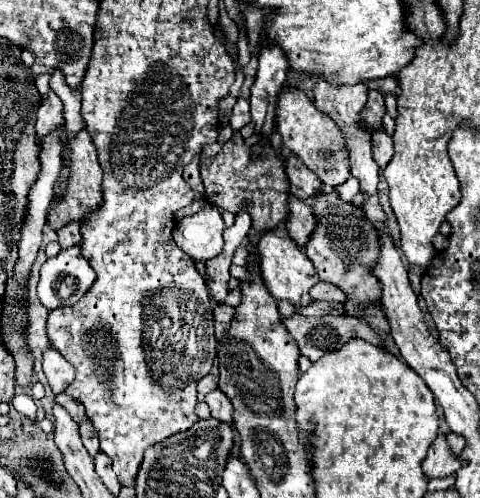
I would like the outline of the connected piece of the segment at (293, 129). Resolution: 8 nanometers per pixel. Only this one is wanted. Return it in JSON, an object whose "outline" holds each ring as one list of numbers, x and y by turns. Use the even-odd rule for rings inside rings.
{"outline":[[291,88,281,90,277,100,277,130,283,138,283,146,291,150,295,156,301,158,301,162,315,174,319,180,329,186,337,188,339,184,345,184,349,178,349,158,345,148,345,138,341,130,335,126,327,114,321,114,315,104,301,92,291,92]]}

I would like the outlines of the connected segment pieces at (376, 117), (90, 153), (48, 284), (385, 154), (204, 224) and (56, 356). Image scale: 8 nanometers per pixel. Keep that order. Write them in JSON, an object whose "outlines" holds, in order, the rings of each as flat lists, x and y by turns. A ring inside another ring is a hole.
{"outlines":[[[371,90,367,104,361,112,361,120,371,128,377,130,381,126,381,116,385,114,385,104,383,104,383,92,379,90]],[[81,130,71,142,69,142,69,160,67,160,67,166,69,166,69,172,71,172,71,178,69,178,69,184,63,192,63,200,57,202,49,216,47,216,47,224,53,228,53,230,61,230,63,226,71,224,71,222,79,222,83,224,91,212,95,212,99,206,101,206,101,178,103,178,103,170,97,162,97,152,95,152,95,146,91,142,91,136]],[[71,246,43,264,37,294,45,308,55,310,61,306,73,306,93,282,95,272,81,256,81,248]],[[383,128,373,132,373,160,379,164,381,170,389,164,391,156,393,156,393,140,391,140,391,136]],[[205,204,197,214,185,216,173,230,175,244,193,260,215,258,223,248,223,218,217,206]],[[55,348,45,350,45,354,43,354,43,372,47,376,47,382,53,390,53,394,65,392,65,388,75,378,75,368]]]}

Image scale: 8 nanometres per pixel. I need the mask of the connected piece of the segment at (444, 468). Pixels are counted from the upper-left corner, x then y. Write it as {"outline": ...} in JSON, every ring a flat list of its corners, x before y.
{"outline":[[439,434,435,442,429,446,427,458,423,462,423,472,427,478,445,478,459,470,461,458,455,456,445,440,445,434]]}

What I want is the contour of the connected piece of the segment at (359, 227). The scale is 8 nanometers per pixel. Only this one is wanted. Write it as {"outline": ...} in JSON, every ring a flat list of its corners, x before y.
{"outline":[[335,192,319,194,317,198,311,198,309,202,317,216,317,228,311,234,305,254,315,264,319,278,325,282,331,282,339,286,347,294,345,312,347,316,355,316,359,308,365,308,367,304,379,304,381,286,379,280,371,274,373,264,379,256,379,240,377,230,365,220,365,214,361,208,351,206,349,202,341,202]]}

